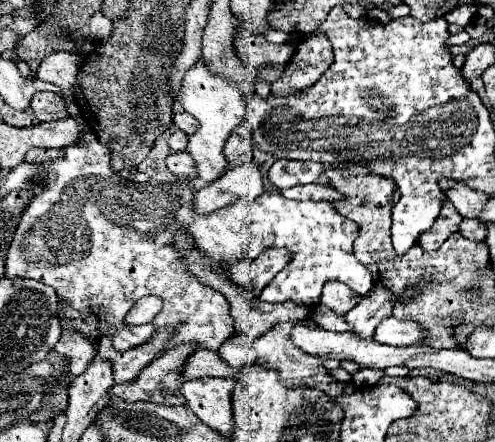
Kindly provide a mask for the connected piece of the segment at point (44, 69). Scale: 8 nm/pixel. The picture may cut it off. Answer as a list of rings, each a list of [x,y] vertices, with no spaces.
[[[58,51],[58,53],[52,53],[48,55],[42,63],[40,63],[40,69],[36,73],[38,79],[42,81],[48,81],[48,83],[54,83],[62,89],[62,97],[66,101],[66,109],[72,117],[78,117],[78,107],[76,107],[76,101],[74,101],[74,83],[76,83],[76,75],[80,71],[80,53],[78,51]]]

